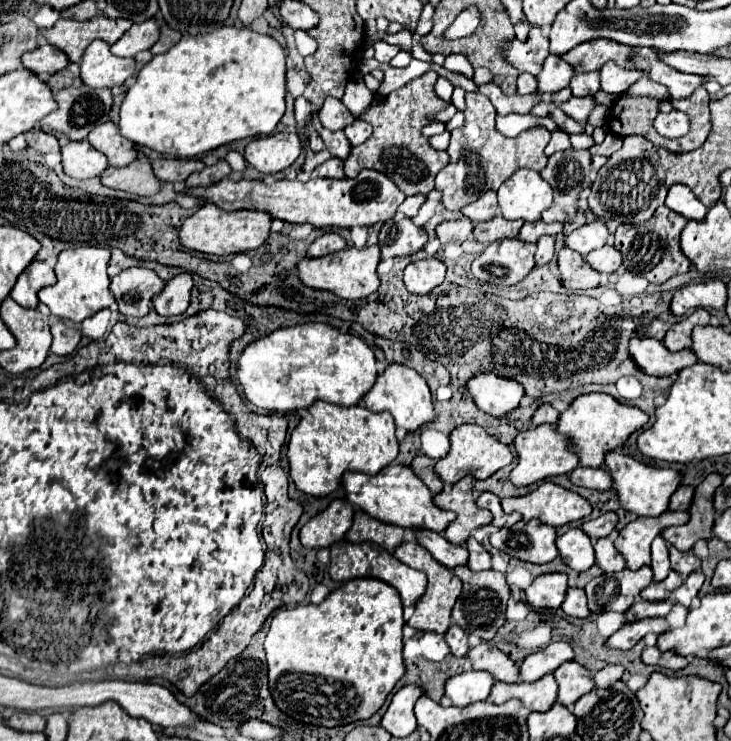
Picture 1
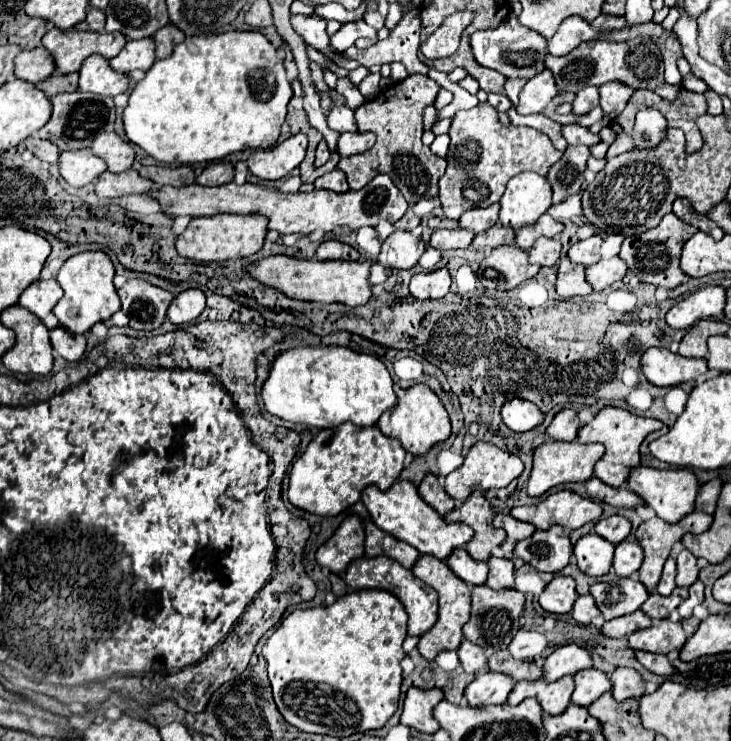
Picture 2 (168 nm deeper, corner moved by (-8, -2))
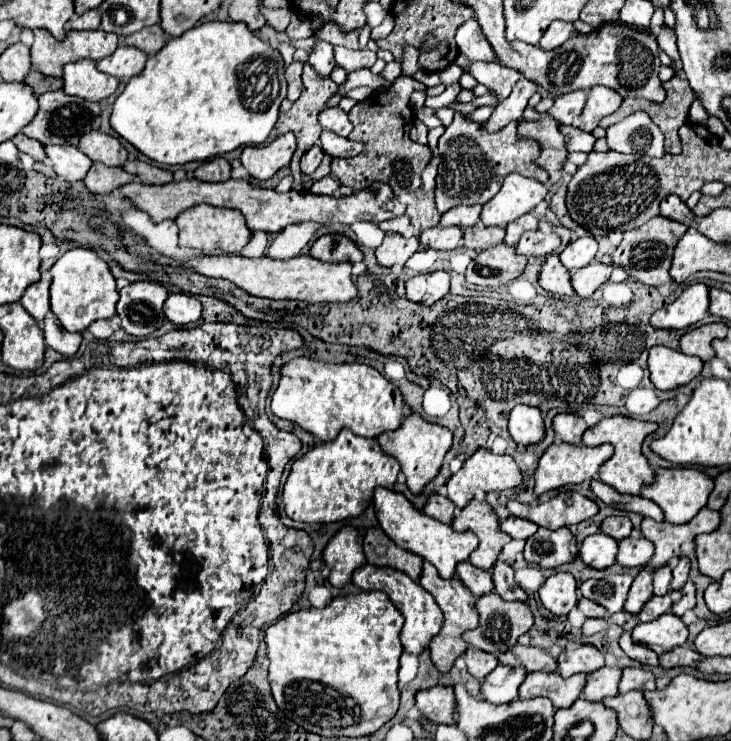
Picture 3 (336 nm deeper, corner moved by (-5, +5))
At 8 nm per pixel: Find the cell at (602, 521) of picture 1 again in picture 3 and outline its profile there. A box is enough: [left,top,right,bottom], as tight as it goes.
[600,516,632,540]

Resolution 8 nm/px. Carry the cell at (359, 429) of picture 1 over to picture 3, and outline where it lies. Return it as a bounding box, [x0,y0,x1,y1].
[284,430,400,524]

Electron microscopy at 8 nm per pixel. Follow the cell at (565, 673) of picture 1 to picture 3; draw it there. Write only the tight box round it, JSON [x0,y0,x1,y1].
[582,666,622,702]

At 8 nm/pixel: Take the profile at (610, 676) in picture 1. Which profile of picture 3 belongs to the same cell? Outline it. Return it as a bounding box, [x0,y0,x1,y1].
[620,668,654,692]

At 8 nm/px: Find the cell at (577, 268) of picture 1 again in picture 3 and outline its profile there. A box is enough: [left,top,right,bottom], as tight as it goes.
[538,254,574,296]

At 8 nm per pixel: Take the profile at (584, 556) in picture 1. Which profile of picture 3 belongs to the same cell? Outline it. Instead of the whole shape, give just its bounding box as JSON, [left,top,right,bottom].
[580,532,618,570]

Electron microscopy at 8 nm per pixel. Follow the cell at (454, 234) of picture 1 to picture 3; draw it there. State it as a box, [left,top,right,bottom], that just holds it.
[420,228,462,250]

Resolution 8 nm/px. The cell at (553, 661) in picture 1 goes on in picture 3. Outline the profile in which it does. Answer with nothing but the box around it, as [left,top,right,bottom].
[558,646,604,678]

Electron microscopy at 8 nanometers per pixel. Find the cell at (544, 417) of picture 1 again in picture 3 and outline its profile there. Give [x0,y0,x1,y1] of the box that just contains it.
[554,414,588,444]

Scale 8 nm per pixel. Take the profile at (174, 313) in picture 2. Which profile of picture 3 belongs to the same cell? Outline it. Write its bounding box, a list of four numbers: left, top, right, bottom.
[164,294,202,324]

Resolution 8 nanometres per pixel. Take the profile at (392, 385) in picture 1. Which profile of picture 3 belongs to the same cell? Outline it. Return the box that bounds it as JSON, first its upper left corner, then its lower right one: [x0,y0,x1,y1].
[378,414,452,496]

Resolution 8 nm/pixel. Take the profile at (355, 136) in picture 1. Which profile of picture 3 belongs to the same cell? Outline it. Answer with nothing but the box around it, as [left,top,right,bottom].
[320,130,362,158]

